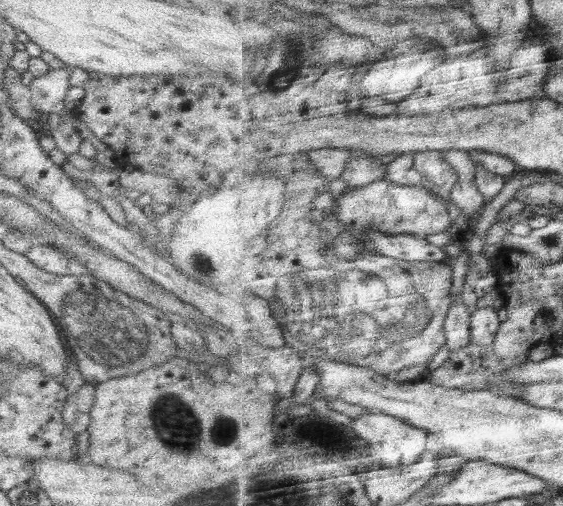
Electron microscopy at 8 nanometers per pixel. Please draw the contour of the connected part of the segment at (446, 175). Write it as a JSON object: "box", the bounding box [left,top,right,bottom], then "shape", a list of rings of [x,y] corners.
{"box":[415,150,459,190],"shape":[[[441,150],[417,152],[415,169],[437,185],[453,190],[459,184],[459,175],[455,167],[445,159]]]}

